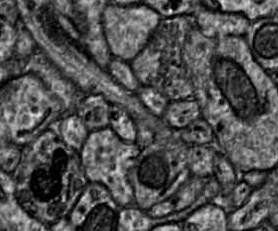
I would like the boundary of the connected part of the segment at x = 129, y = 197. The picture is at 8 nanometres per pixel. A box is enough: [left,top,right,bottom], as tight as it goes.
[79,126,141,208]

